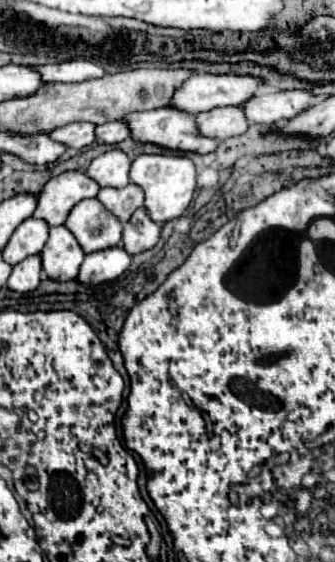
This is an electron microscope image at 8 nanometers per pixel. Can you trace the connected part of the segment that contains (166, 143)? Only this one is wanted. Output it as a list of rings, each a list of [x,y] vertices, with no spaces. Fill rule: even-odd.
[[[161,107],[161,109],[141,111],[141,113],[129,113],[129,117],[125,117],[125,121],[129,121],[129,127],[133,129],[133,137],[137,137],[137,141],[153,141],[155,145],[161,145],[167,149],[193,151],[193,153],[201,153],[201,155],[213,153],[219,147],[219,139],[205,137],[199,133],[193,113],[181,111],[175,107]]]

